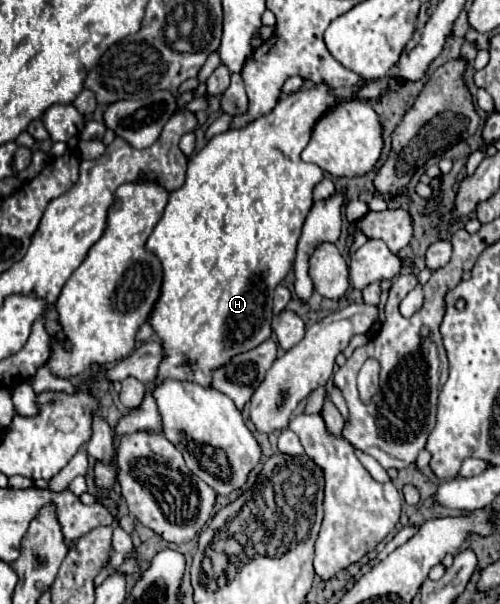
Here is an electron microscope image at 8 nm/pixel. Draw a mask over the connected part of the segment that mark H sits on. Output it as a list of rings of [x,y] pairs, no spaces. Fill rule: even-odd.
[[[320,83],[316,87],[310,87],[310,89],[290,93],[290,95],[286,95],[286,97],[282,97],[278,101],[278,105],[276,105],[276,109],[272,113],[248,123],[242,129],[230,129],[226,133],[220,133],[220,135],[212,137],[206,143],[206,147],[188,161],[188,171],[186,171],[184,185],[178,191],[170,193],[164,215],[162,215],[162,219],[158,221],[158,225],[154,227],[152,235],[146,241],[146,249],[150,253],[158,255],[158,259],[162,261],[162,291],[160,291],[160,297],[156,299],[156,303],[154,303],[154,307],[152,307],[150,315],[148,315],[150,327],[154,329],[154,333],[162,341],[162,363],[158,367],[158,375],[154,379],[154,385],[162,383],[164,379],[178,379],[178,381],[186,379],[186,381],[194,381],[194,383],[198,383],[202,387],[212,387],[212,371],[214,369],[224,367],[234,355],[258,347],[262,341],[266,341],[272,335],[272,329],[270,329],[272,293],[274,293],[276,285],[292,269],[292,263],[294,263],[294,257],[296,257],[296,245],[298,245],[298,239],[300,239],[300,231],[302,231],[304,219],[306,219],[306,215],[308,215],[308,211],[312,207],[312,189],[322,179],[322,169],[318,165],[304,163],[300,159],[300,151],[310,141],[310,133],[312,133],[314,123],[334,103],[336,103],[336,95],[330,93],[330,89],[324,83]]]

